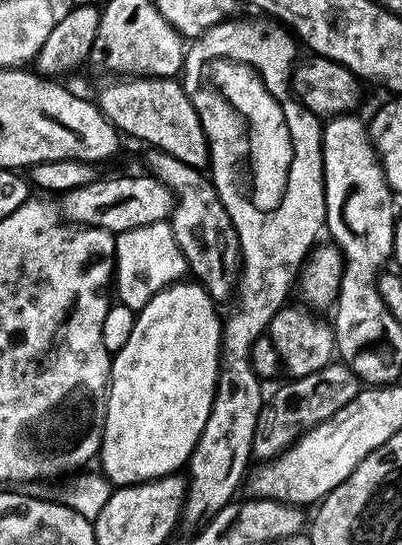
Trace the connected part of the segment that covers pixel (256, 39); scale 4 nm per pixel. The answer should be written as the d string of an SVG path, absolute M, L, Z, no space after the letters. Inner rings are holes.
M238 16L230 18L228 22L215 24L207 32L203 32L198 38L192 39L188 43L185 52L185 64L183 67L183 85L199 120L203 124L203 132L209 141L209 165L208 169L213 170L211 181L217 190L217 198L227 208L227 216L237 233L237 239L241 245L241 269L237 279L237 289L235 291L235 301L232 303L233 311L223 318L223 333L221 336L221 371L217 377L217 387L215 388L215 400L211 404L211 416L207 416L207 424L203 424L203 436L193 449L193 455L189 457L187 463L187 489L185 492L185 509L181 512L181 522L184 525L200 528L209 519L234 501L237 489L242 489L243 483L247 478L247 471L250 469L249 458L254 457L253 441L255 440L255 424L259 424L259 412L263 405L263 394L261 398L262 379L258 378L253 367L253 345L255 340L259 340L268 331L271 320L282 308L290 301L289 293L294 293L295 283L299 278L299 271L305 265L312 249L318 245L320 234L325 230L325 177L323 176L323 152L321 151L321 132L323 129L322 119L316 114L306 110L296 98L293 97L291 89L291 75L298 57L297 46L294 35L290 33L284 25L278 24L273 20L261 20L256 22L253 18Z

